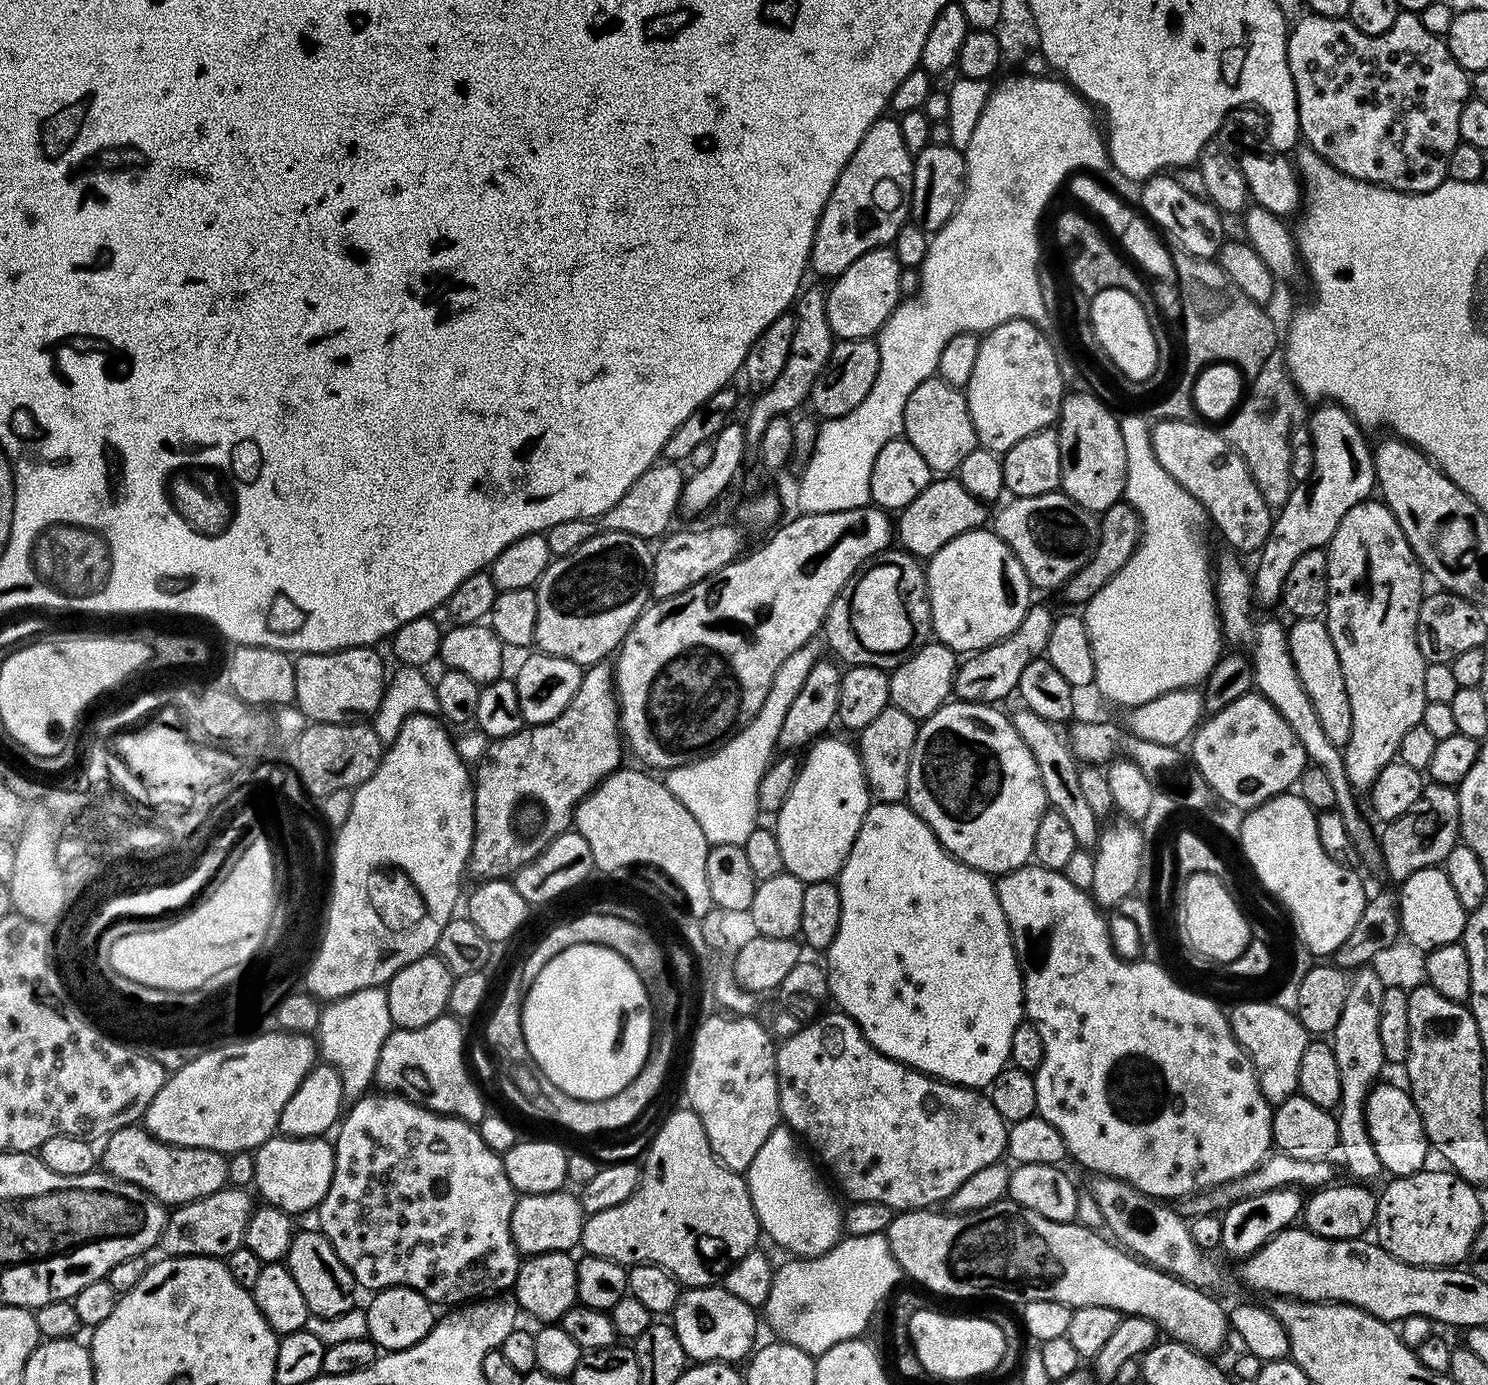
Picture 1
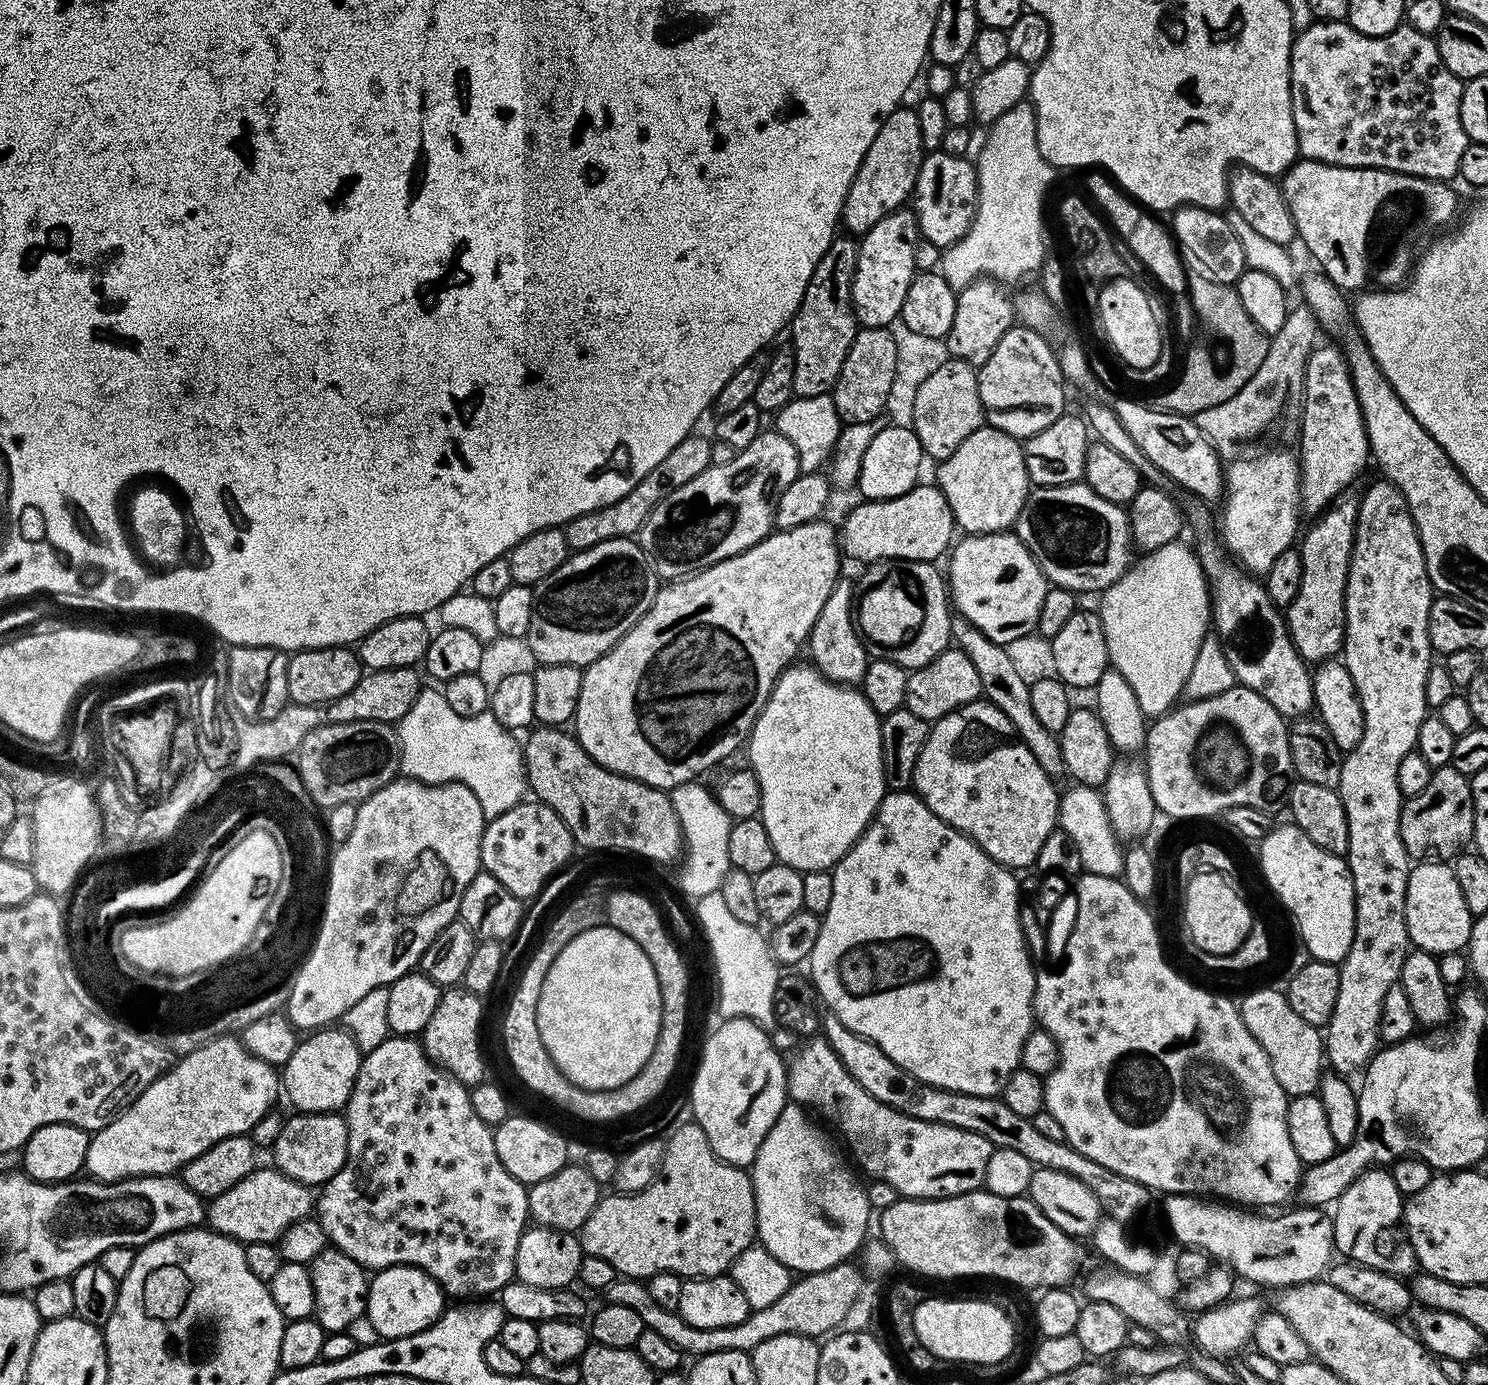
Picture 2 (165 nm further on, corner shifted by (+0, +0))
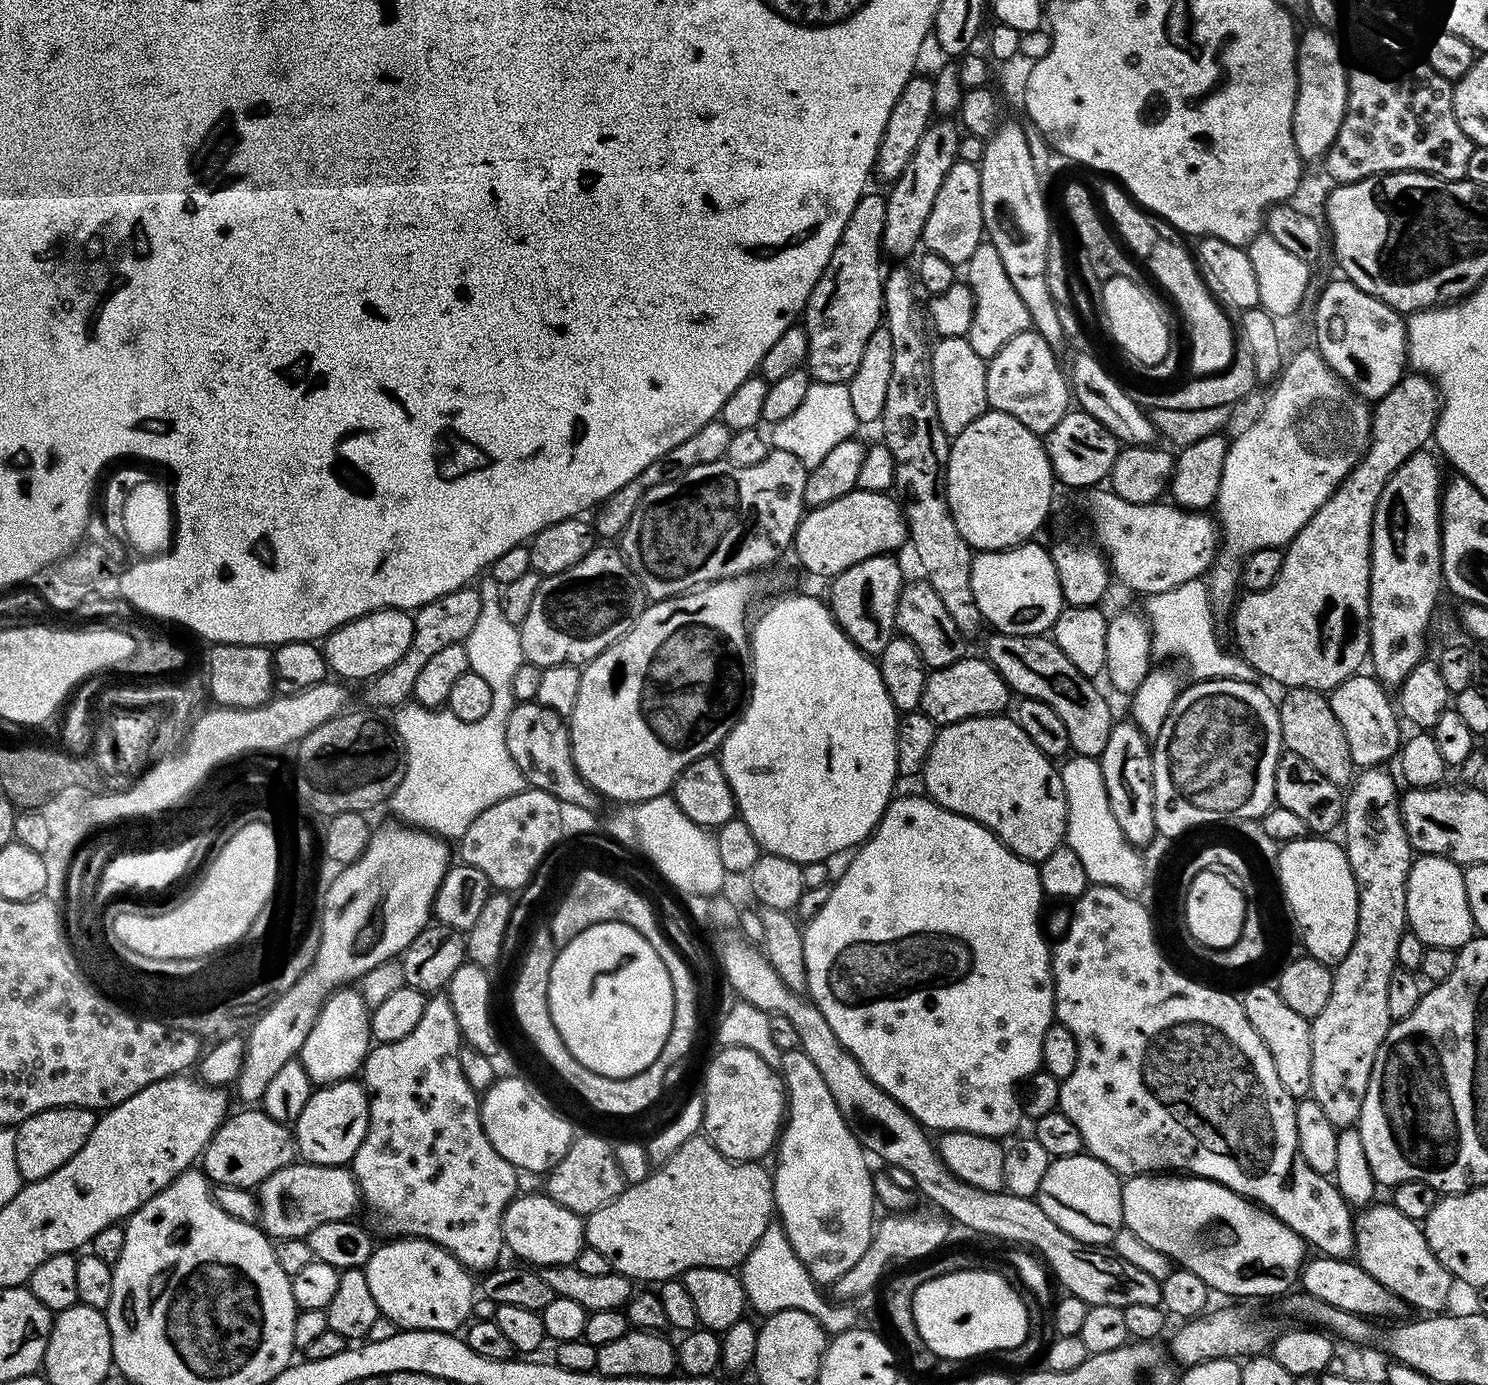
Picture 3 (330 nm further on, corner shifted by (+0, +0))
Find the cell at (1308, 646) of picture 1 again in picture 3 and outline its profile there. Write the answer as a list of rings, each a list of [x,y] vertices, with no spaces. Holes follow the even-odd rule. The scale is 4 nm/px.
[[[1357,674],[1337,688],[1327,693],[1330,710],[1334,710],[1334,718],[1342,722],[1342,734],[1346,734],[1346,743],[1350,746],[1350,758],[1357,769],[1379,768],[1387,765],[1388,759],[1395,757],[1400,751],[1402,735],[1397,709],[1388,701],[1385,685],[1375,675]]]

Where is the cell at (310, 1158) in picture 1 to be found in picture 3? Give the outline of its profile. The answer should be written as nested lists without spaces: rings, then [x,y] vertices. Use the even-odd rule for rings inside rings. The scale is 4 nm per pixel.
[[[356,1078],[317,1087],[294,1125],[296,1151],[301,1161],[318,1166],[351,1165],[368,1133],[368,1093]]]

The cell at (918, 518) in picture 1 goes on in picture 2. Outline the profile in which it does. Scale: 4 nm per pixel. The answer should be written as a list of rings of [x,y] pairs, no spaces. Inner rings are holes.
[[[932,482],[917,483],[906,494],[889,500],[870,500],[860,505],[838,528],[838,543],[843,555],[852,560],[875,562],[878,560],[939,561],[939,556],[953,547],[952,535],[958,532],[956,519],[946,502],[946,494]]]

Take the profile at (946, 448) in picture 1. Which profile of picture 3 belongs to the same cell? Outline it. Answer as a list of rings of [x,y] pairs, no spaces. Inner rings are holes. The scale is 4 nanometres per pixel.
[[[943,337],[937,339],[930,348],[932,354],[932,385],[934,386],[934,402],[938,406],[938,422],[942,422],[942,430],[951,438],[962,434],[974,418],[989,411],[986,398],[986,370],[988,365],[982,357],[974,354],[974,346],[970,346],[967,338]]]

